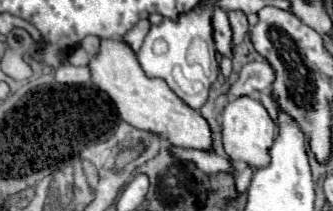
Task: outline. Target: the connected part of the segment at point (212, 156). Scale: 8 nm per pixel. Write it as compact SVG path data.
M171 149L173 157L179 161L193 161L205 173L235 173L231 161L227 157L219 157L217 153L207 151L193 151L193 149Z

